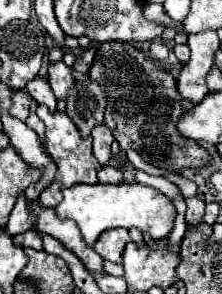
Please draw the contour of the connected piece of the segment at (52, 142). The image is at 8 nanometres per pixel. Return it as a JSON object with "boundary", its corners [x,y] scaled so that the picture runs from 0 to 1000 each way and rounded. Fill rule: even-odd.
{"boundary":[[[171,357],[162,384],[198,412],[198,425],[207,425],[207,446],[198,446],[207,514],[243,541],[243,554],[261,561],[261,588],[252,588],[243,622],[180,656],[180,697],[189,704],[252,704],[270,690],[288,636],[324,636],[333,622],[405,622],[405,629],[441,622],[432,588],[450,582],[459,561],[414,527],[414,480],[405,480],[405,466],[369,473],[351,439],[342,439],[342,425],[315,412],[315,398],[297,384],[261,384],[261,378],[252,384],[216,384],[216,371],[189,364],[189,357]]]}

